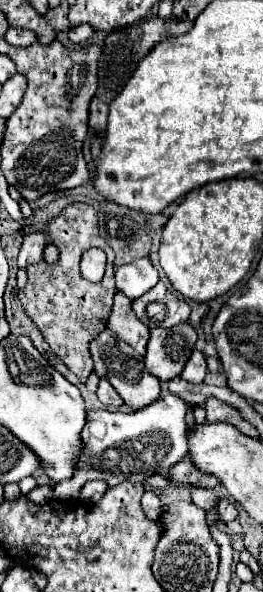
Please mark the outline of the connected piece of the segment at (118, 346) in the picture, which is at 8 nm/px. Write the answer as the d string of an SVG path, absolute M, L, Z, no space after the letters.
M108 328L90 344L90 354L94 358L94 372L100 378L106 378L116 392L120 394L120 398L126 402L126 406L130 406L132 410L140 410L144 406L148 406L152 400L156 400L162 392L162 382L152 376L146 366L144 366L144 356L140 356L132 346L128 346L124 340L116 338Z

